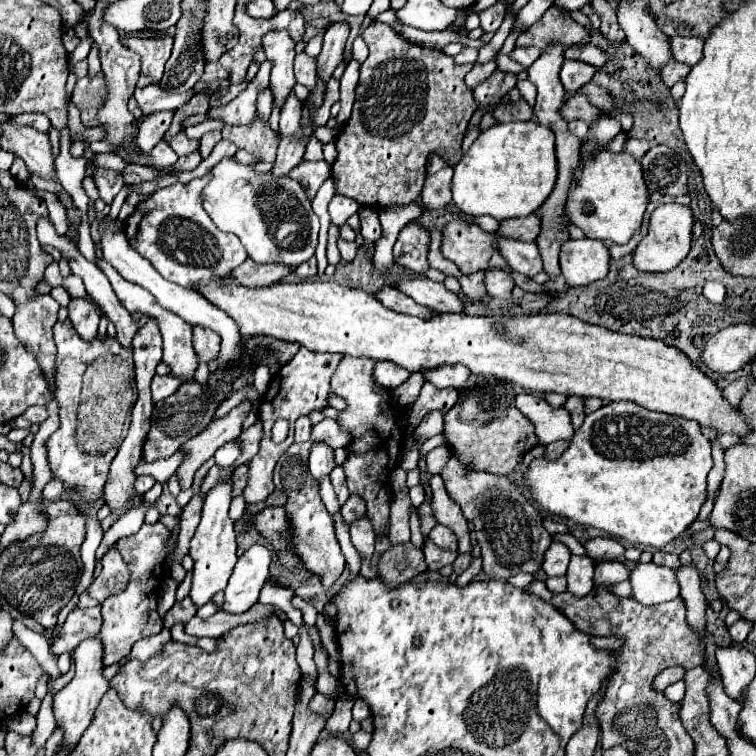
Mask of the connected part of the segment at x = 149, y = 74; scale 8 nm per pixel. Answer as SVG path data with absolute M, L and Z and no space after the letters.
M123 38L125 46L135 50L141 56L141 76L137 86L149 86L157 84L163 76L163 68L167 58L171 56L171 46L173 38Z

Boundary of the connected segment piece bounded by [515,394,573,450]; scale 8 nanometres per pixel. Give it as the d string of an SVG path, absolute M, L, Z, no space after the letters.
M517 394L515 404L519 412L533 422L535 434L539 438L539 450L543 450L543 444L571 438L573 426L565 408L553 408L535 394Z

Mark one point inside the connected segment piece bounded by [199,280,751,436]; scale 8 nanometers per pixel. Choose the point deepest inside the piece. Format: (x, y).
(559, 353)

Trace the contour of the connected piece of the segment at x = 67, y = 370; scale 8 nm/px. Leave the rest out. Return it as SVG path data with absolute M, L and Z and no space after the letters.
M69 320L55 324L53 338L57 344L55 368L57 368L57 400L59 400L61 426L47 442L49 466L53 474L65 482L67 488L79 490L83 494L83 502L93 502L103 494L109 474L109 464L113 460L113 454L117 454L117 448L123 442L129 428L127 420L137 396L137 388L133 382L135 374L133 348L121 346L117 336L111 338L95 336L93 340L83 340Z

